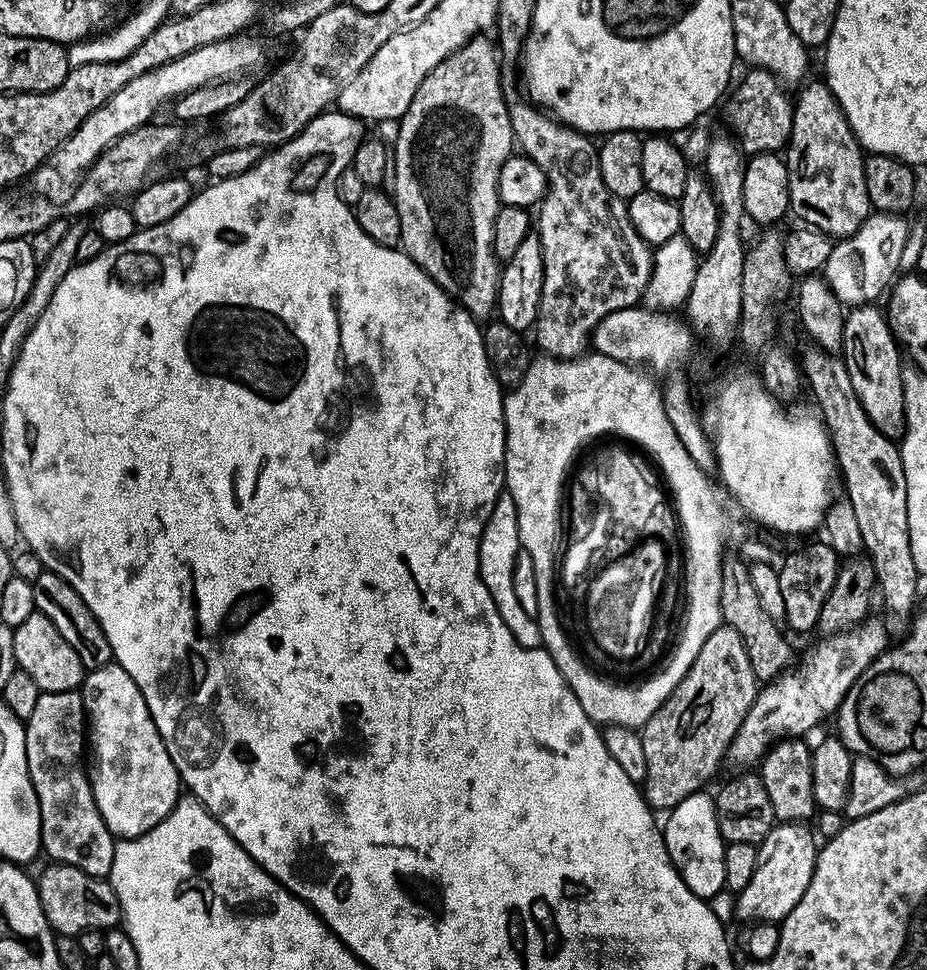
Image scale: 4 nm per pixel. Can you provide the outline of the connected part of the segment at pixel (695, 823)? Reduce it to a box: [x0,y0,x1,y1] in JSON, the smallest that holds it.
[662,790,726,901]

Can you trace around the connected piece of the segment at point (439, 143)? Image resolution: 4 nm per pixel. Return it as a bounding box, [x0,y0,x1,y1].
[390,34,514,322]

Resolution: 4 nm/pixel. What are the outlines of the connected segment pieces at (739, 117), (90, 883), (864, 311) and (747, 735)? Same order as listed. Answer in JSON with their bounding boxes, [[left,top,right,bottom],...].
[[727,67,793,157],[36,862,121,937],[842,303,904,438],[723,618,889,774]]

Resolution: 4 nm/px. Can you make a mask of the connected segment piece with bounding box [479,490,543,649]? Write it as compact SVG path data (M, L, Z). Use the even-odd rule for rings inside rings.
M504 490L495 502L494 510L491 511L482 538L479 540L479 576L486 590L490 591L490 596L498 608L498 614L509 627L514 640L524 649L534 649L543 645L540 625L535 617L522 610L514 593L513 569L519 550L521 547L518 538L517 507L513 496Z

